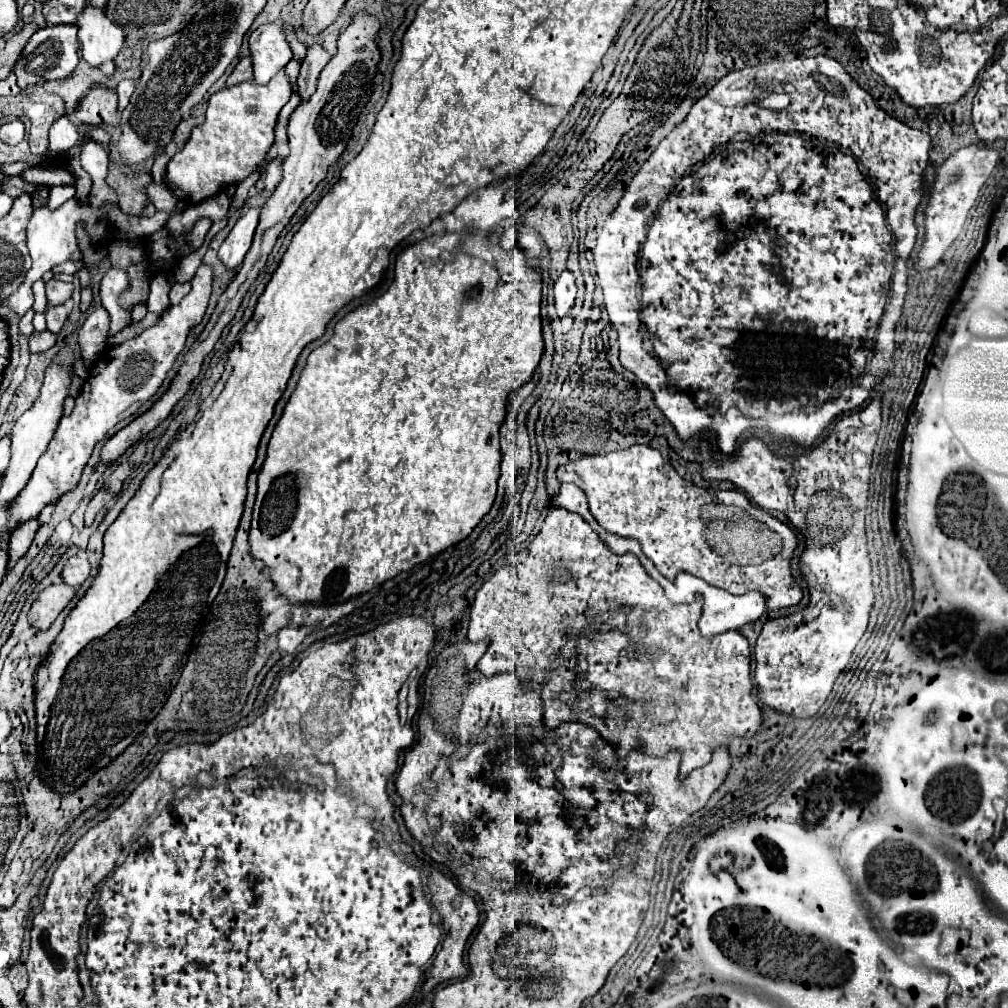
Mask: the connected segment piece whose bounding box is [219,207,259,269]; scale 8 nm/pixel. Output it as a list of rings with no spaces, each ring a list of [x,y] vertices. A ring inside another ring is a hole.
[[[251,207],[235,223],[235,227],[231,229],[231,233],[227,235],[227,239],[219,247],[219,259],[223,261],[223,265],[227,269],[237,269],[243,263],[243,257],[247,255],[247,251],[251,247],[257,221],[259,221],[259,207]]]

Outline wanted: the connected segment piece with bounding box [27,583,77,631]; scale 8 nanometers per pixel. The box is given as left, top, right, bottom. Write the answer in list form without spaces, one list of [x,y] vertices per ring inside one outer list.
[[[57,583],[47,587],[45,591],[39,593],[39,597],[33,601],[29,609],[29,625],[35,627],[37,631],[45,631],[51,627],[55,617],[69,605],[77,589],[65,587],[65,583]]]

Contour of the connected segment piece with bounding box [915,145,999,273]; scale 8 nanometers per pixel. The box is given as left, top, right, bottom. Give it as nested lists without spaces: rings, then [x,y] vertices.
[[[969,145],[969,147],[963,147],[963,149],[955,151],[953,155],[949,155],[937,167],[935,181],[933,181],[933,187],[931,187],[931,197],[929,197],[929,203],[927,203],[927,207],[923,211],[923,217],[925,217],[925,241],[923,241],[919,257],[915,261],[915,269],[919,273],[935,267],[941,261],[943,253],[957,239],[957,235],[961,233],[961,229],[965,225],[967,213],[969,213],[969,209],[973,207],[973,203],[975,203],[975,199],[979,195],[979,189],[989,179],[997,159],[999,159],[999,155],[997,155],[995,149],[989,149],[985,145]]]

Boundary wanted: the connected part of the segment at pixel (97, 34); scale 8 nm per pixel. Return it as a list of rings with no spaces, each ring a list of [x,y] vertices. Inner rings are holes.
[[[87,5],[79,15],[77,27],[83,59],[93,67],[99,67],[107,59],[115,59],[123,47],[125,33],[121,27],[109,21],[105,9]]]

